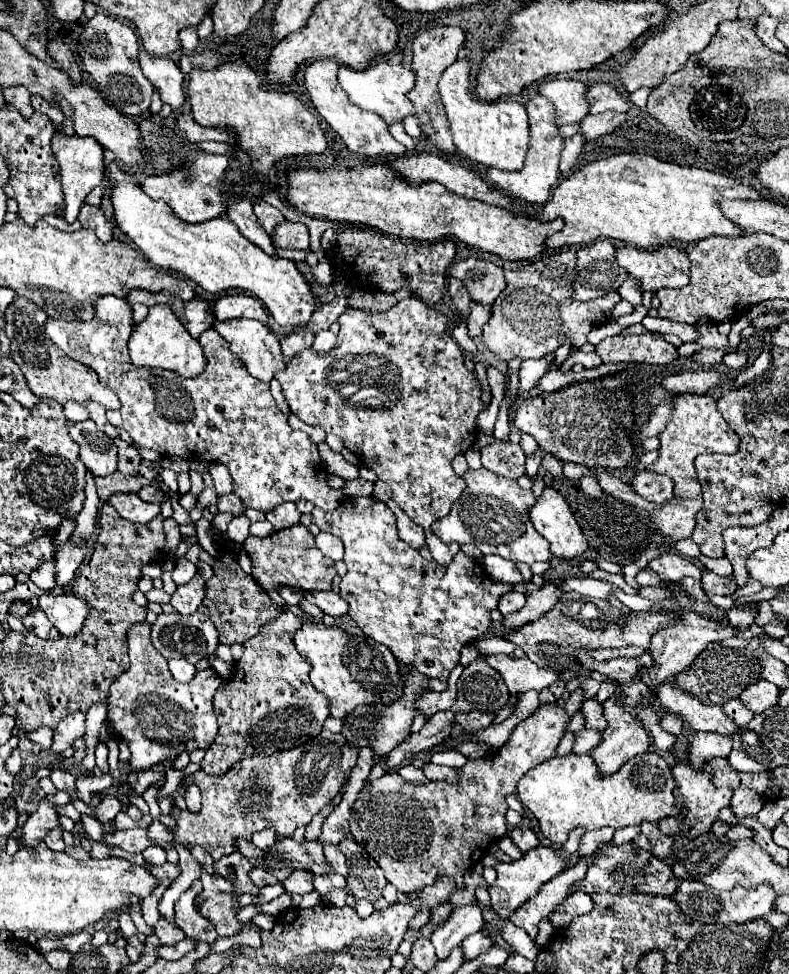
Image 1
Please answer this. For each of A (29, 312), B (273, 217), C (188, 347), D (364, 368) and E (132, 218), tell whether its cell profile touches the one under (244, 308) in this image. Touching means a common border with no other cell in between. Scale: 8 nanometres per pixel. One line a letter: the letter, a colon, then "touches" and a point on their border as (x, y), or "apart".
A: apart
B: apart
C: apart
D: apart
E: touches (249, 294)

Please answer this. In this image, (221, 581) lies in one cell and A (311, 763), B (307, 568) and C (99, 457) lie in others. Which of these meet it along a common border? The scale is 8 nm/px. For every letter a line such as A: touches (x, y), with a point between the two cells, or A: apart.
A: apart
B: touches (259, 583)
C: apart

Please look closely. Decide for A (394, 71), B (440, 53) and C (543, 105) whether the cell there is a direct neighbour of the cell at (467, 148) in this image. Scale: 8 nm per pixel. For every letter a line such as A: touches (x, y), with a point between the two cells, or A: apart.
A: apart
B: touches (444, 106)
C: touches (527, 151)

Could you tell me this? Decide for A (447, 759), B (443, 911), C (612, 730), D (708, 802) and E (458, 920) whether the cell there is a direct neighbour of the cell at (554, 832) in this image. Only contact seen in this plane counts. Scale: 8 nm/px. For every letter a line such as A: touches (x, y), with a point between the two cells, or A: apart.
A: apart
B: apart
C: touches (617, 769)
D: touches (675, 799)
E: apart

